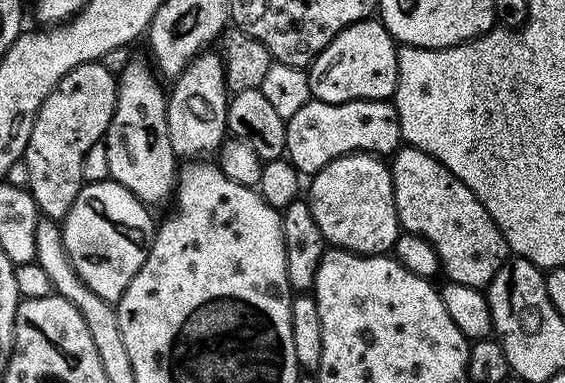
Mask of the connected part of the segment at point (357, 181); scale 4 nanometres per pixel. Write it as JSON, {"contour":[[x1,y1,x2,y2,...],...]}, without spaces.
{"contour":[[371,153,343,155,330,165,311,176,307,184,306,202,310,213,314,213,314,222,322,229,325,244,342,251,353,251,356,255,388,255,402,233,400,218,394,205,394,185,392,168,383,158]]}

